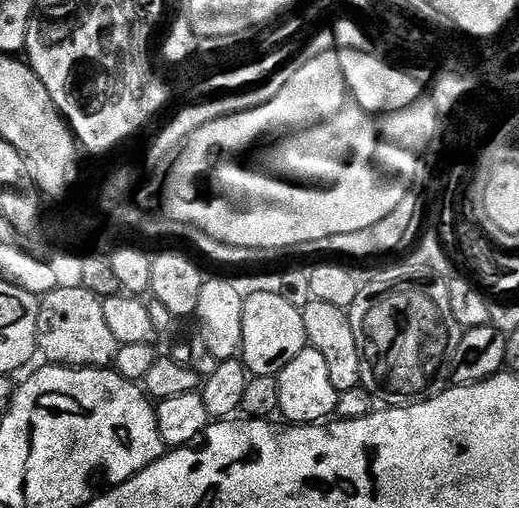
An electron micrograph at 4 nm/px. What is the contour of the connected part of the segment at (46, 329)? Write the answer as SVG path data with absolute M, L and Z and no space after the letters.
M84 285L67 290L56 289L40 299L37 307L37 349L46 363L74 368L105 368L114 361L119 349L111 328L107 328L107 318L103 316L102 299L96 298Z

